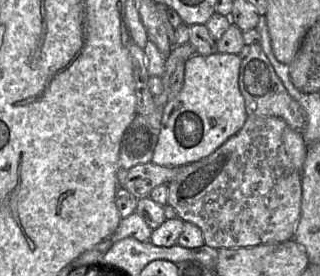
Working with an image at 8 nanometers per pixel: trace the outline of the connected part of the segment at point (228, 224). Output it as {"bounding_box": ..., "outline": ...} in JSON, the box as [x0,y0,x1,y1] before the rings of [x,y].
{"bounding_box":[167,115,302,249],"outline":[[[249,115],[242,128],[234,136],[229,138],[207,157],[179,167],[179,173],[167,184],[167,203],[175,209],[178,218],[183,221],[189,221],[201,229],[205,245],[218,249],[246,247],[258,244],[279,244],[281,242],[293,239],[294,230],[301,213],[302,184],[301,173],[297,171],[293,165],[283,144],[282,136],[286,126],[287,123],[279,117],[261,117]]]}

